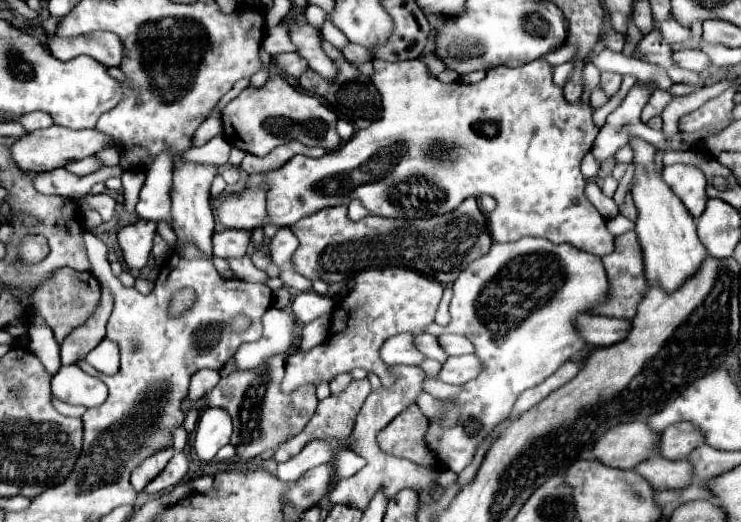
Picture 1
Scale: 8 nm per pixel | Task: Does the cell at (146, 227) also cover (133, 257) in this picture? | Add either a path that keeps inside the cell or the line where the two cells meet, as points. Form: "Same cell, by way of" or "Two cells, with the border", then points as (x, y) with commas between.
Same cell, by way of (144, 242)

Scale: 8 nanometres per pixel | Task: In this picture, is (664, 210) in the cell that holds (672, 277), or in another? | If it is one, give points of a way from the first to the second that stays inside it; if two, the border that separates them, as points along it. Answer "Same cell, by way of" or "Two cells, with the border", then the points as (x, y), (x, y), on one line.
Same cell, by way of (671, 244)

